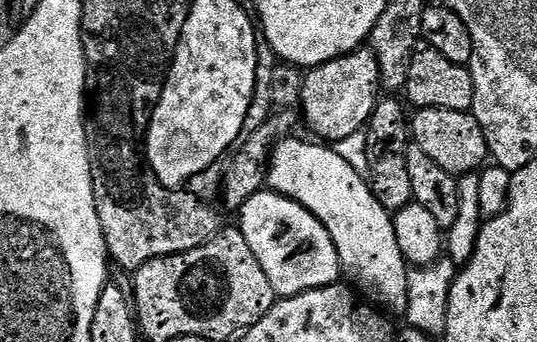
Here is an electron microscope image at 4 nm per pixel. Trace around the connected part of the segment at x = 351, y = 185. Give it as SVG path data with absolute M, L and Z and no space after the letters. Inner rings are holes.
M295 139L280 140L271 153L270 191L296 200L302 208L309 209L329 230L342 271L348 276L346 279L360 293L363 291L365 295L372 296L367 298L384 313L402 317L409 306L409 265L401 254L401 246L397 246L392 213L377 202L370 183L359 177L360 169L341 158L334 147L310 139Z

